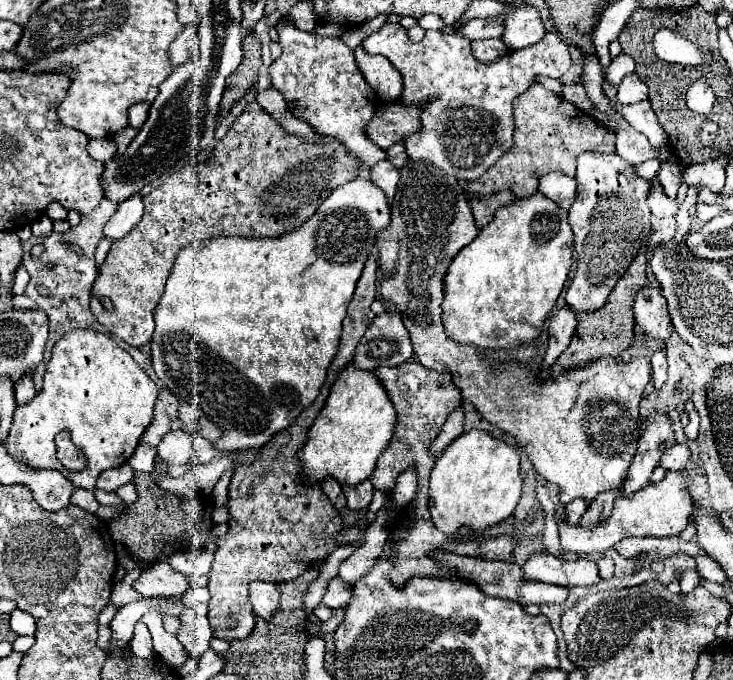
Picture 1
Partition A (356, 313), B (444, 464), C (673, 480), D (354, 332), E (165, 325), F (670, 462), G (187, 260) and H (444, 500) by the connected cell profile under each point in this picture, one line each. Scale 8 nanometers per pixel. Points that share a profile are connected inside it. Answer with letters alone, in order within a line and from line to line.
A D
B H
C
E G
F

